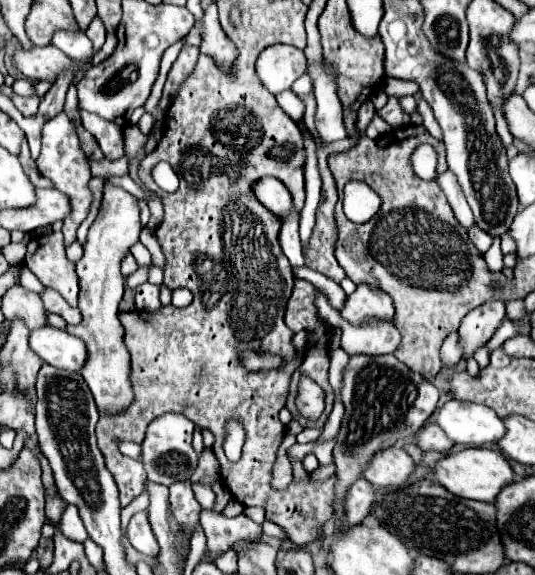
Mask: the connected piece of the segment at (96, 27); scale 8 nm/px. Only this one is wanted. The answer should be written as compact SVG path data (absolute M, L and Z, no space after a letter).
M94 18L94 20L92 20L92 24L90 24L88 30L86 30L86 36L92 40L94 50L100 50L100 48L102 48L104 38L106 38L106 30L104 30L104 24L102 24L100 18Z

